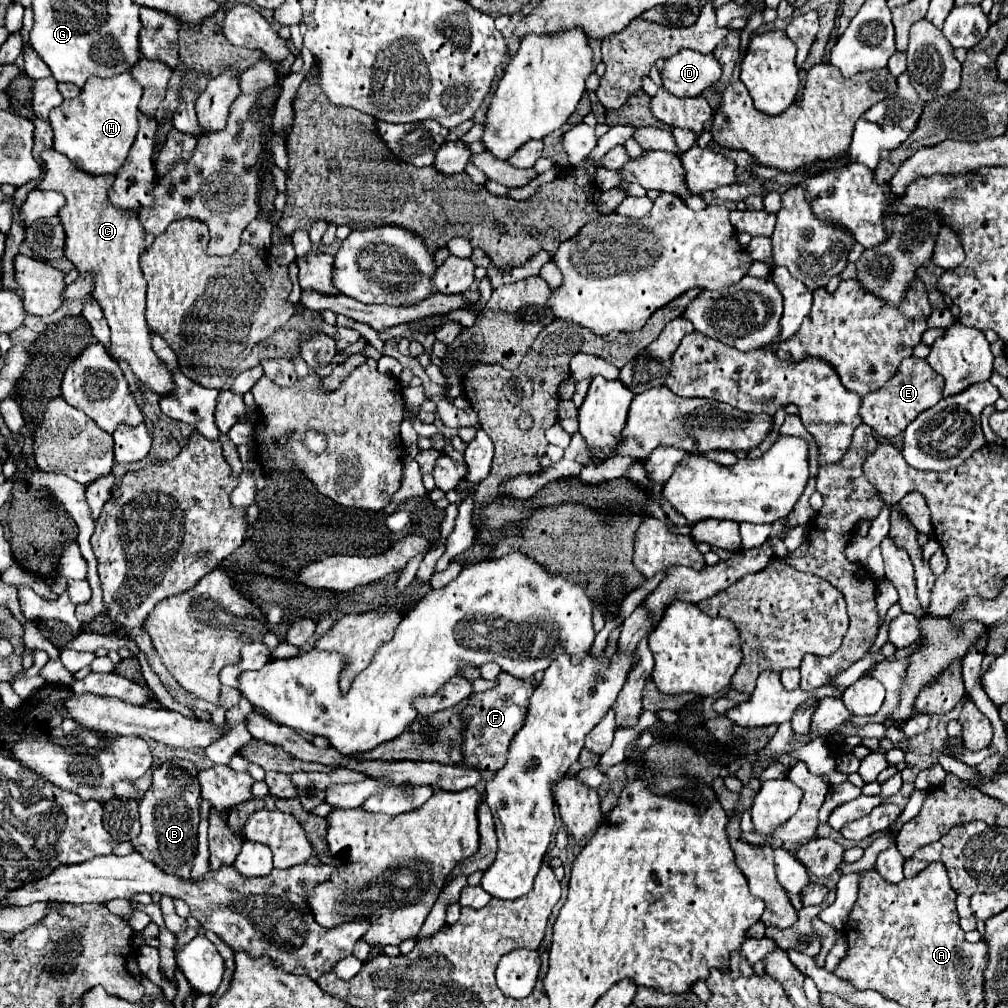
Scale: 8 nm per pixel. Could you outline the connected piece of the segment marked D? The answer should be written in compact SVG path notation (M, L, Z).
M681 50L665 62L663 88L675 96L699 96L721 78L721 64L713 54Z

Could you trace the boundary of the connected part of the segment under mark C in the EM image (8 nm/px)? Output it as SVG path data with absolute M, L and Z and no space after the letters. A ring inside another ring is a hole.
M53 148L43 150L41 160L45 164L45 176L37 184L37 190L49 188L61 192L67 200L65 206L59 210L59 218L67 234L65 256L75 264L79 272L95 274L93 296L103 308L103 314L111 328L111 356L117 362L125 360L141 382L145 382L157 394L165 396L175 386L171 384L171 372L167 370L165 362L159 360L151 350L149 328L145 322L147 284L139 268L139 258L145 252L145 232L135 212L115 208L109 202L107 192L115 180L113 174L91 176L87 172L81 172L67 156L55 152Z

